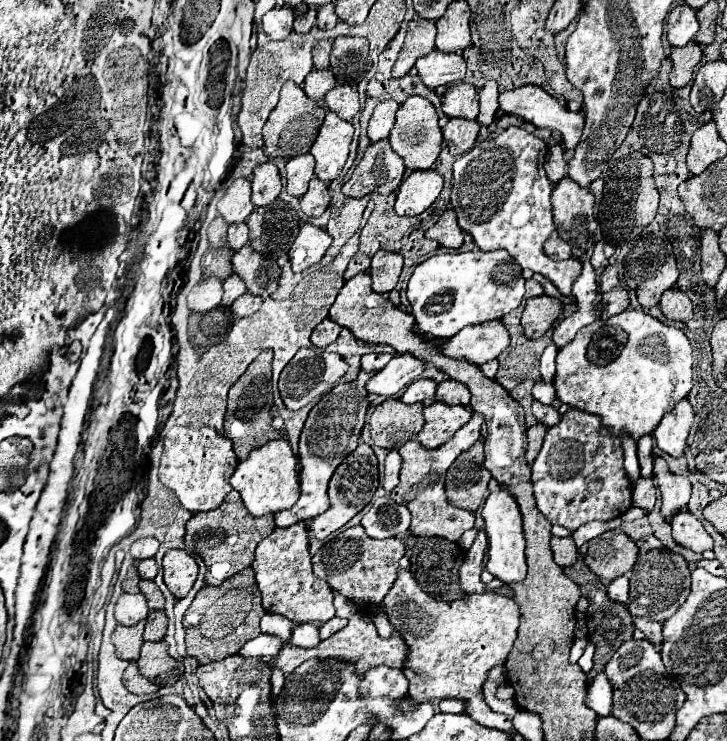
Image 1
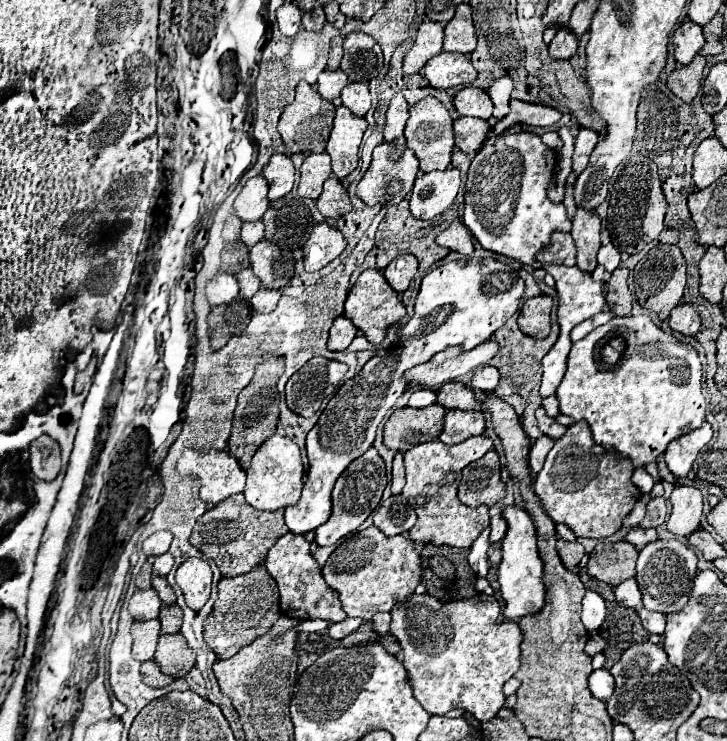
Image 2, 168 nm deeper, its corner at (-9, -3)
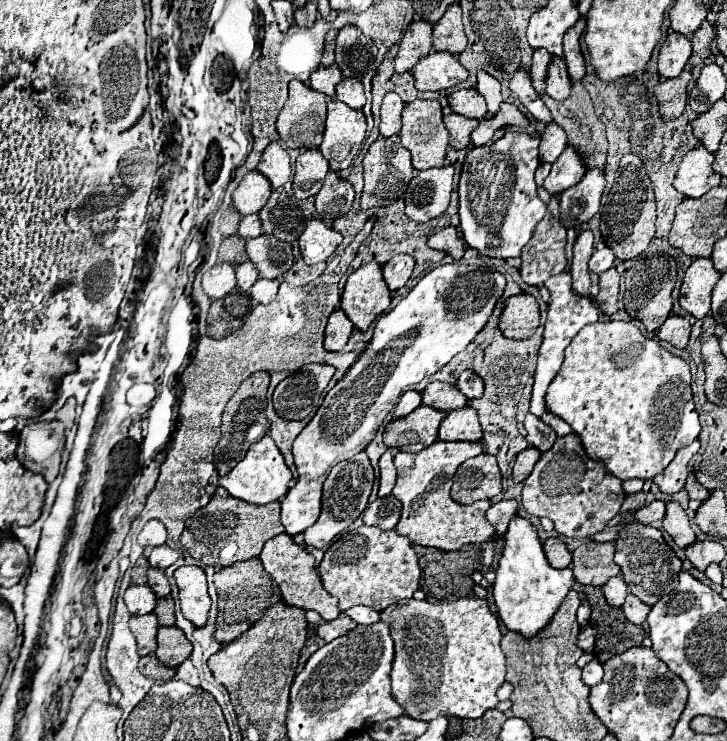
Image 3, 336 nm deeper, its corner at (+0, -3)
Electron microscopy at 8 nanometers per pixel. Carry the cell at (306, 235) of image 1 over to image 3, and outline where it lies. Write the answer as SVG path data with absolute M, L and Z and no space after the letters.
M311 219L299 237L299 249L305 263L313 265L327 261L341 243L341 239L343 239L341 233L337 233L335 229L327 227L319 219Z

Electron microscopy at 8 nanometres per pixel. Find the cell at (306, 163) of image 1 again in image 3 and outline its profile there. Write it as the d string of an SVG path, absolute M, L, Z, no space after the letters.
M319 149L303 151L295 161L293 175L293 193L299 199L307 199L319 193L323 185L323 177L327 175L327 161Z

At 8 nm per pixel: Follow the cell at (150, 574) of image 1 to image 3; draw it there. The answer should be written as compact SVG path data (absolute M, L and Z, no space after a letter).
M159 545L159 547L153 547L151 553L149 553L149 565L151 567L159 567L159 569L167 569L169 565L173 565L179 557L179 551L177 549L171 549L167 545Z

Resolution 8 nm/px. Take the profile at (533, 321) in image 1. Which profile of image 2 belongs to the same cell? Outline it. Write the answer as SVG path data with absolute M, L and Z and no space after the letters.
M538 295L534 299L526 299L526 303L522 305L522 311L520 311L520 317L518 317L520 331L530 337L536 337L536 339L548 337L552 303L554 301L550 295Z

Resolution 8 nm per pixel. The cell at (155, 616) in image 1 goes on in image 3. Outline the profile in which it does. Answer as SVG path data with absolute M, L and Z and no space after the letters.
M167 595L167 597L161 597L157 599L157 607L153 611L159 619L159 625L175 625L175 603L173 603L173 597Z

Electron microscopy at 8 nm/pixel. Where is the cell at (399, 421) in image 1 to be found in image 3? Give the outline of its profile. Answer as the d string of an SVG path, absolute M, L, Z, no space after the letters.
M421 405L409 417L387 423L383 443L391 449L399 449L405 453L419 453L421 449L437 441L439 423L445 417L447 415L443 411Z

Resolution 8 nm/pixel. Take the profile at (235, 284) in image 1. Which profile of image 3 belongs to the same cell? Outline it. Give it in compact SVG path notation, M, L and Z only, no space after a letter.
M247 259L241 265L237 265L235 271L237 271L237 285L239 285L241 291L249 291L251 285L259 279L259 273L257 273L255 265L251 263L251 259Z

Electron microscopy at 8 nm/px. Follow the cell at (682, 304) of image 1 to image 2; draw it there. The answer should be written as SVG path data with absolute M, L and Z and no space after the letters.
M678 303L668 317L668 325L682 333L682 335L696 335L700 331L700 315L696 313L694 305L690 303Z

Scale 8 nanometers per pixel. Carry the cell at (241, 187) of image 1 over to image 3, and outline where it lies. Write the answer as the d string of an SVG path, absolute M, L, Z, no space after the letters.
M249 171L233 193L233 205L241 215L259 213L271 195L271 183L259 171Z

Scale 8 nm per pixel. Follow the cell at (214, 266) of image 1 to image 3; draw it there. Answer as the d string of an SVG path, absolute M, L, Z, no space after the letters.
M231 235L225 237L221 247L219 247L219 261L227 261L231 265L239 265L247 259L245 253L245 239L239 235Z

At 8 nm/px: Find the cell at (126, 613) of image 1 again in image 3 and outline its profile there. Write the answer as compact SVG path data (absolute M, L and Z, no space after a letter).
M129 585L123 599L131 615L147 615L155 609L157 603L157 595L151 591L149 585Z

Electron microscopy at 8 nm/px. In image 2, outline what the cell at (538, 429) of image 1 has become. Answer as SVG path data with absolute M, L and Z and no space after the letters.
M542 435L540 439L534 441L534 445L532 445L532 449L530 449L530 459L528 459L530 469L532 469L534 473L538 473L538 471L542 469L544 459L546 459L548 451L552 449L552 445L554 445L554 439L552 439L552 437L546 437L546 435Z

